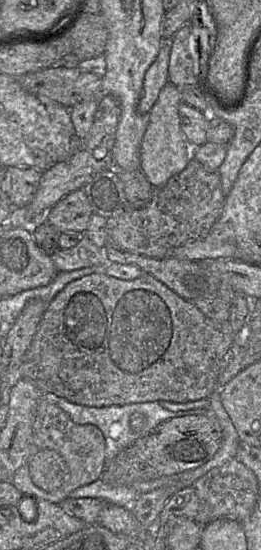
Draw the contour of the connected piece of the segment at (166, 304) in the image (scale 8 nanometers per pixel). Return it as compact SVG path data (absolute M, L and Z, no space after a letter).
M96 272L69 283L54 299L40 321L31 344L21 359L19 373L31 380L44 394L65 398L72 403L89 407L105 407L154 401L187 402L209 397L217 389L217 378L226 366L226 357L235 340L235 333L228 320L218 322L206 317L192 302L177 295L165 284L148 273L134 280L122 280Z

